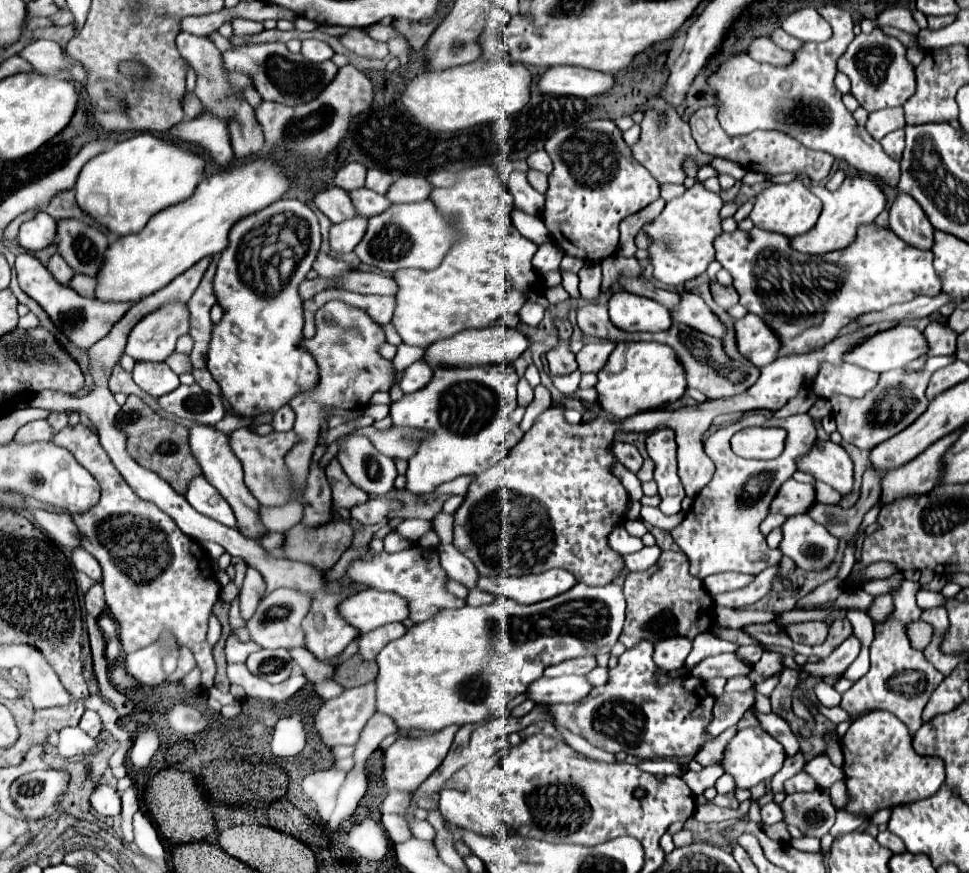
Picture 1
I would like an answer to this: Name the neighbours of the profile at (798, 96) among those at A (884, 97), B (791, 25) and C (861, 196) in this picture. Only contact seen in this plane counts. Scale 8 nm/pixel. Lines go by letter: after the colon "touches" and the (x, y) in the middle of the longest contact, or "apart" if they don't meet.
A: touches (843, 53)
B: touches (830, 27)
C: touches (875, 179)

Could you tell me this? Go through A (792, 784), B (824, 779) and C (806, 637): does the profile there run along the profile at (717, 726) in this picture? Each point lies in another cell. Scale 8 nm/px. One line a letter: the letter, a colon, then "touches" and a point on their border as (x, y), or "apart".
A: apart
B: apart
C: apart

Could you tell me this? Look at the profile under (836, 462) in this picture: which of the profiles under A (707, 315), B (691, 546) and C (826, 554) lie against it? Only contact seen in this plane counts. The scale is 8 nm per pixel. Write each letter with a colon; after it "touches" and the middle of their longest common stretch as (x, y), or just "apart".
A: apart
B: touches (804, 454)
C: apart

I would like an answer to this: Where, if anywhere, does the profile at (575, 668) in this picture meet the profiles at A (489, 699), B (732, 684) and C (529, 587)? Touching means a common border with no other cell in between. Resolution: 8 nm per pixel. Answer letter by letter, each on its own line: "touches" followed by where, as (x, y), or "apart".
A: touches (566, 659)
B: apart
C: apart

